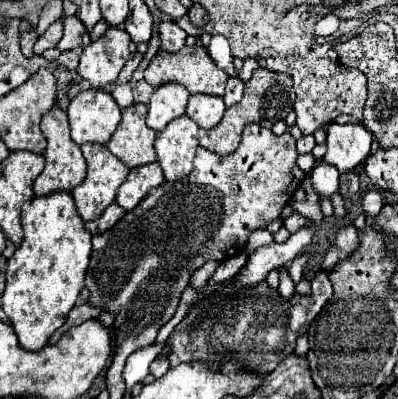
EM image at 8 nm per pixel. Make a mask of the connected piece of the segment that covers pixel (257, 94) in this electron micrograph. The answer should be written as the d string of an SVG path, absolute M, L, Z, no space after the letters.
M256 69L252 73L250 81L246 83L242 101L238 105L234 105L234 107L228 107L222 121L216 127L200 129L200 147L208 149L208 151L214 151L218 155L228 155L228 153L236 151L244 125L258 123L258 125L262 125L266 129L272 129L272 125L276 121L286 119L286 115L294 109L294 101L296 101L296 93L294 93L290 75L274 73L274 71L268 71L268 69Z

